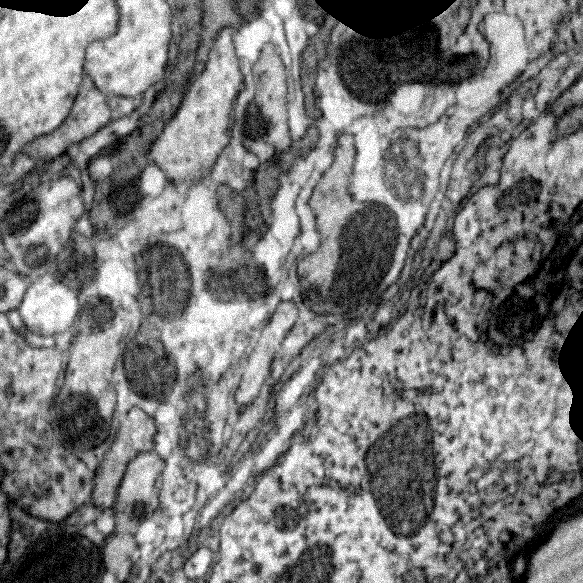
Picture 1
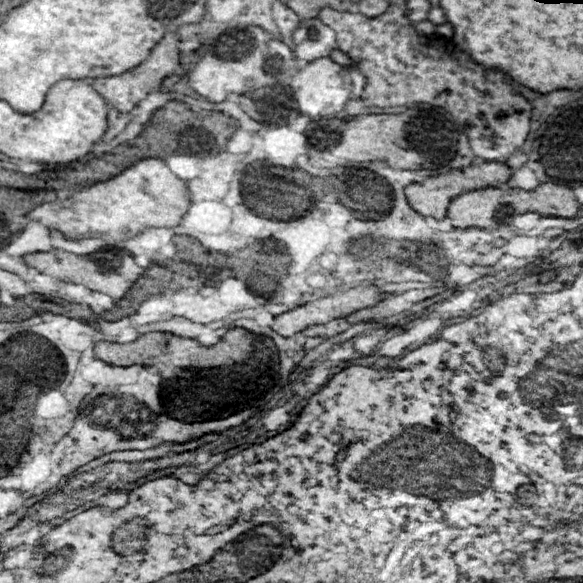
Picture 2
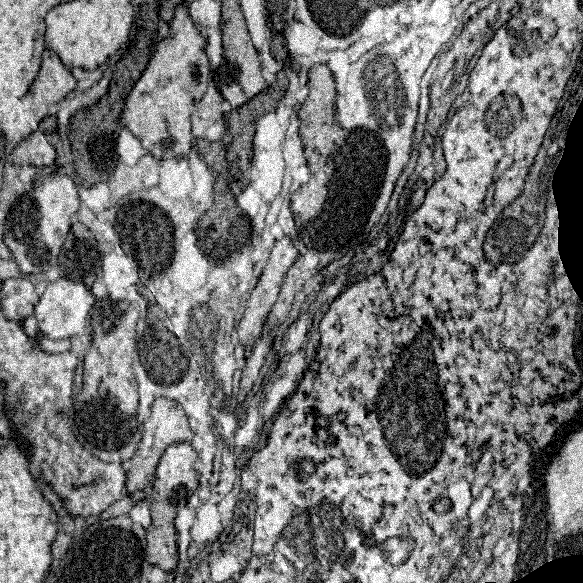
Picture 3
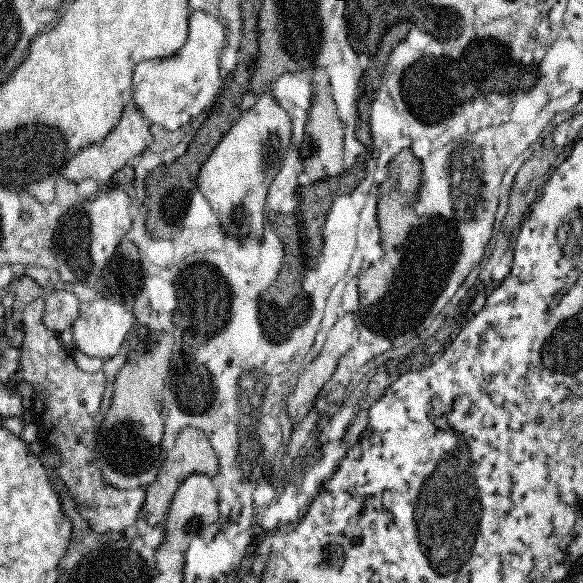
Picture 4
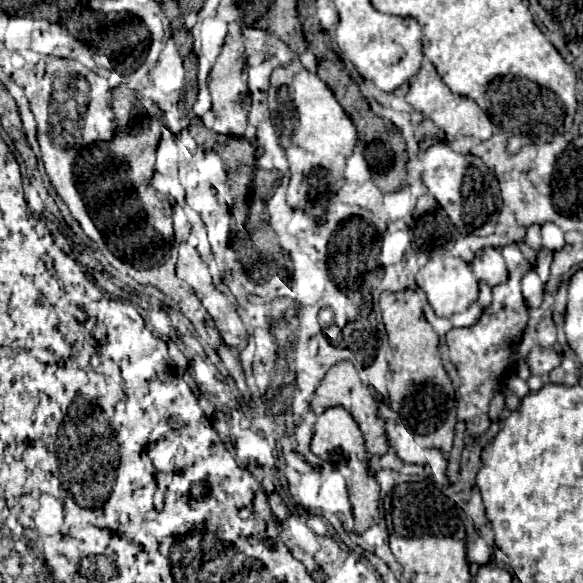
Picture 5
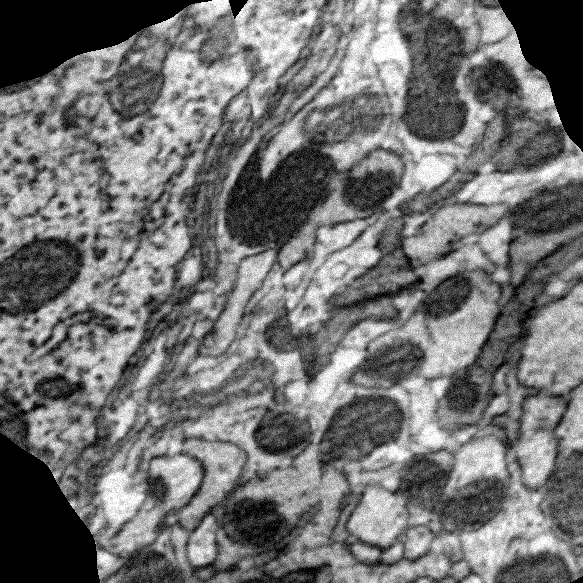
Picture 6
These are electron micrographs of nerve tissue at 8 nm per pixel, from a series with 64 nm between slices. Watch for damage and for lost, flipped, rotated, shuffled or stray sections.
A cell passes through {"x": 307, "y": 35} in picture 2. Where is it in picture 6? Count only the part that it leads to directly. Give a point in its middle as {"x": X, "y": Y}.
{"x": 417, "y": 541}

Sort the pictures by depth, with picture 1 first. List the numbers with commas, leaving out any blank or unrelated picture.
1, 2, 3, 4, 5, 6

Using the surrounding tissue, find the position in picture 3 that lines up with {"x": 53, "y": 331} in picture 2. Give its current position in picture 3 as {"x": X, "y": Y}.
{"x": 299, "y": 22}

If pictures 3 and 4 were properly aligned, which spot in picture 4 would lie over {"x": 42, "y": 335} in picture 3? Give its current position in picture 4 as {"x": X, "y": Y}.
{"x": 76, "y": 349}

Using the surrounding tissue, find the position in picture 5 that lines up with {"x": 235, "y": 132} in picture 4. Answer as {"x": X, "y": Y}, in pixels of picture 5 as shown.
{"x": 320, "y": 86}

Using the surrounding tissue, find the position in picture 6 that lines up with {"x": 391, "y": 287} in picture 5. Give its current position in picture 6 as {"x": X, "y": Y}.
{"x": 352, "y": 471}

